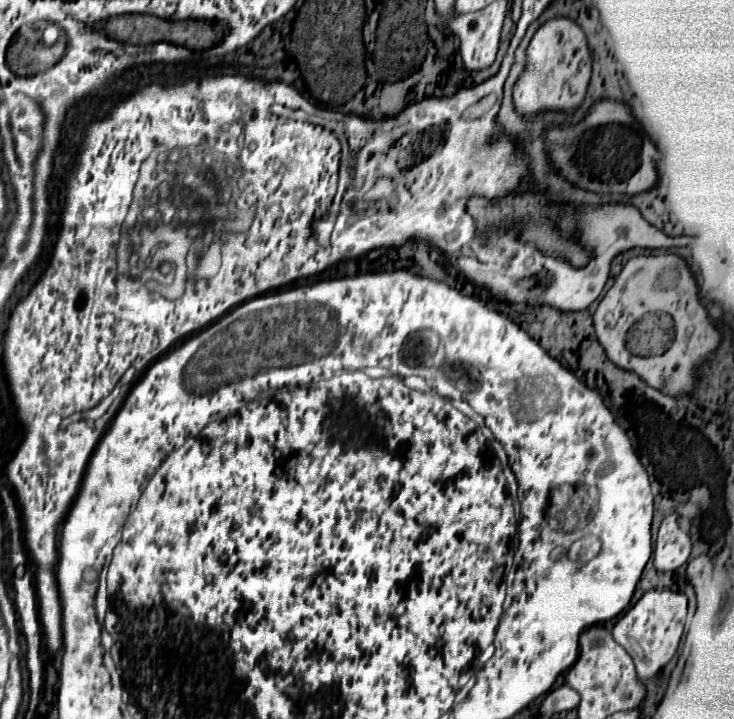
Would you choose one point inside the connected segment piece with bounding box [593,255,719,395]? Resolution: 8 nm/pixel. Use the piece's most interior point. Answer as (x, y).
(662, 284)

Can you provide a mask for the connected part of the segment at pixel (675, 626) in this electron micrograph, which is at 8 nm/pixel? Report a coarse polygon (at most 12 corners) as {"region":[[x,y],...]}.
{"region":[[645,593],[613,627],[641,683],[675,655],[688,599]]}

